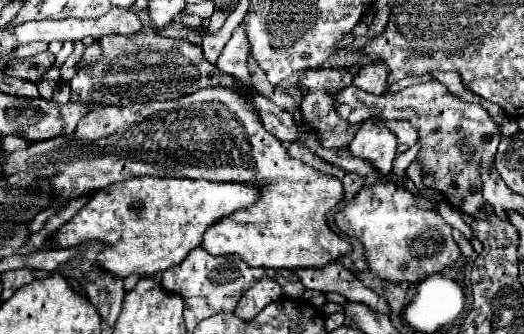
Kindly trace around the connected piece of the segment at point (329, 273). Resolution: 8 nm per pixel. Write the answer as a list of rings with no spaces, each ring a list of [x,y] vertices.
[[[328,263],[324,267],[300,267],[294,269],[294,273],[306,289],[340,293],[350,301],[366,303],[380,313],[388,313],[386,301],[378,297],[374,291],[368,291],[360,281],[356,281],[356,277],[352,277],[352,273],[346,273],[346,269],[340,267],[340,263]]]

